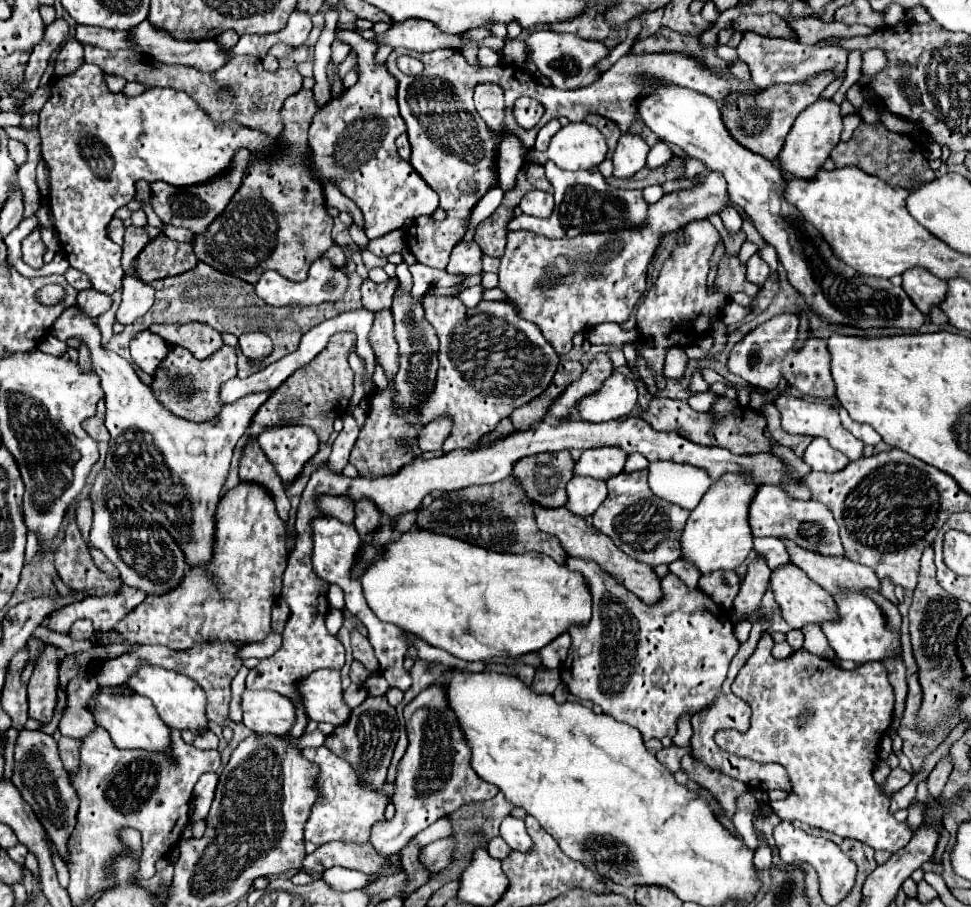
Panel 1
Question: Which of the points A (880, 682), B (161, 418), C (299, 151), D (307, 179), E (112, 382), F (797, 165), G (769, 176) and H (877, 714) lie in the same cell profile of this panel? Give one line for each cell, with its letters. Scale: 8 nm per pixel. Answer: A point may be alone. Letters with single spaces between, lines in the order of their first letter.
A H
B E
C D
F
G

